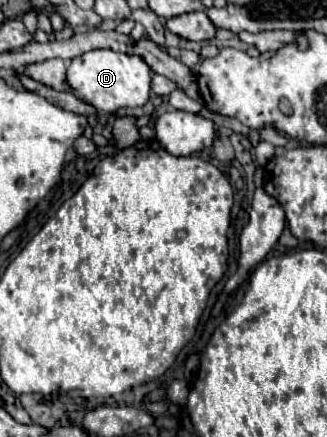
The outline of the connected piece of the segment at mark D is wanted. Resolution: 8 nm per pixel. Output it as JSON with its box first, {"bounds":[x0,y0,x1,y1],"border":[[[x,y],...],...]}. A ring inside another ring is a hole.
{"bounds":[68,50,150,114],"border":[[[90,50],[82,56],[74,58],[68,66],[68,84],[72,90],[100,112],[112,114],[120,108],[136,108],[148,102],[150,98],[150,66],[142,60],[142,56],[132,56],[114,50]]]}

